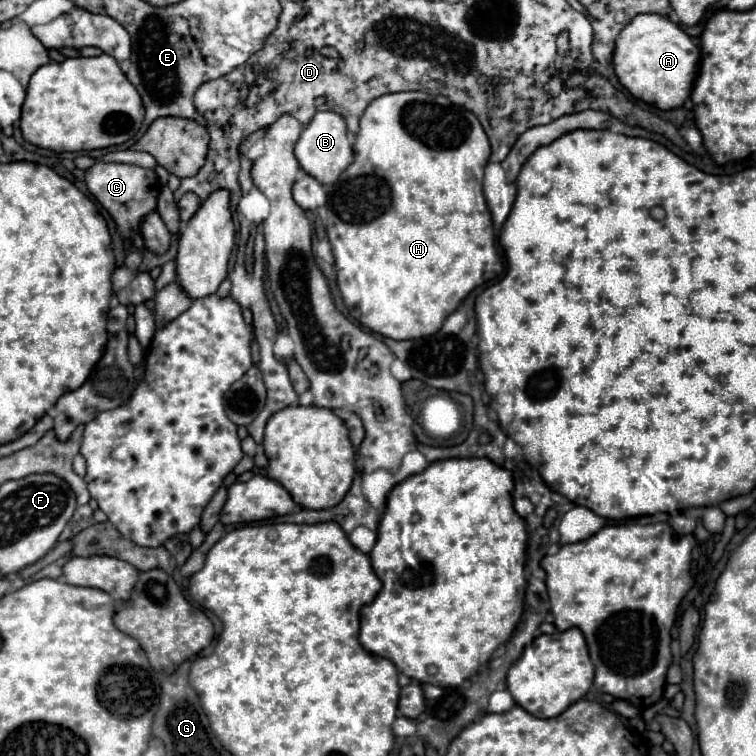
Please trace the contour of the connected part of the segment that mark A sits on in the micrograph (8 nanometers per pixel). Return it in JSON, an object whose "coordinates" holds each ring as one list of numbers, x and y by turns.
{"coordinates":[[657,13,637,15,617,37,613,65,619,83,629,93,659,109,677,109,691,95,699,71,699,45,669,17]]}

